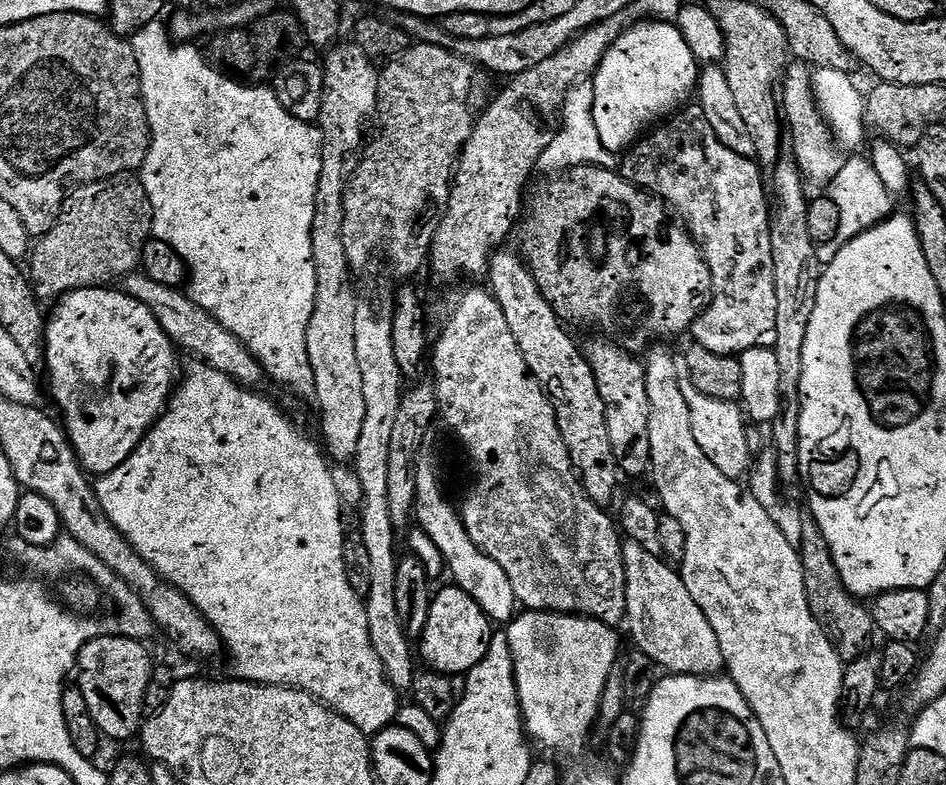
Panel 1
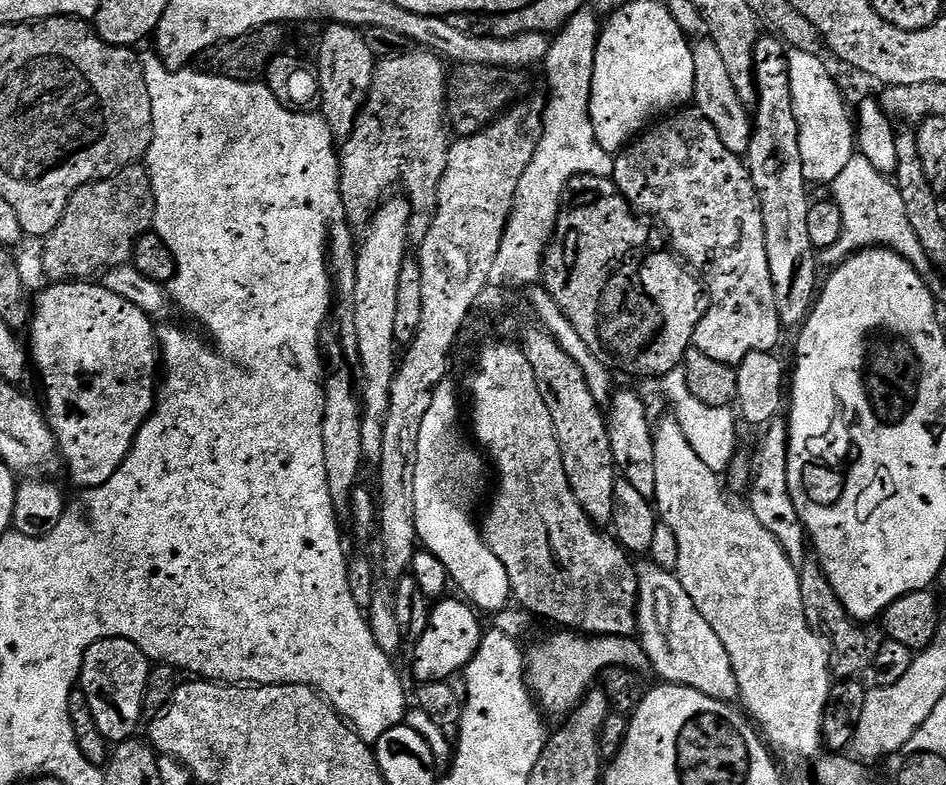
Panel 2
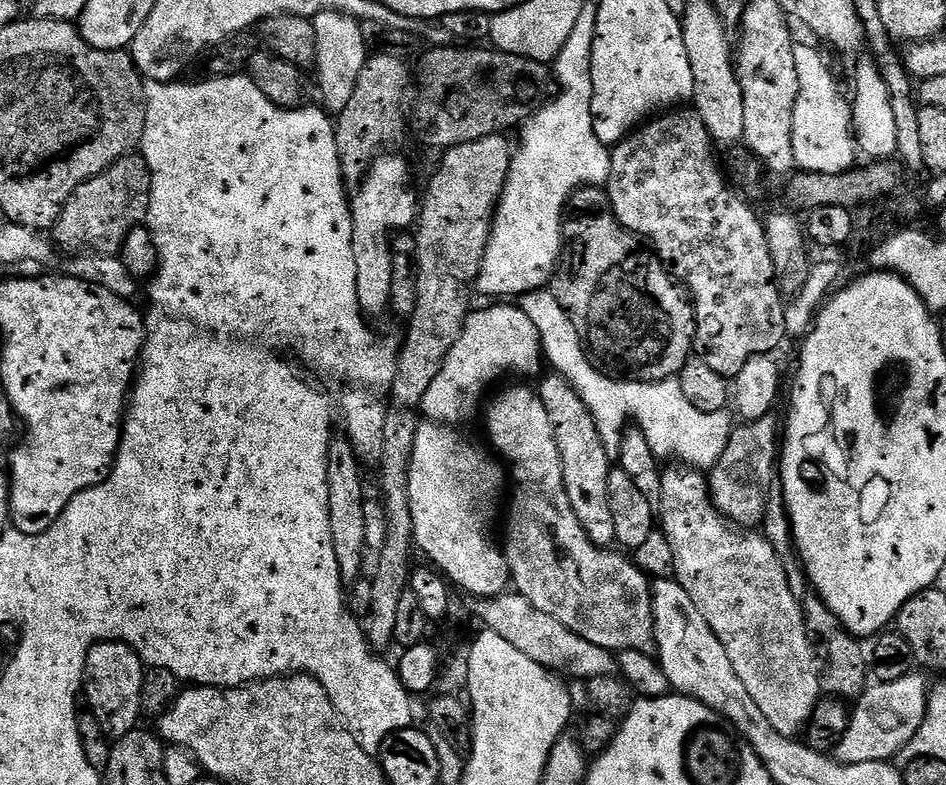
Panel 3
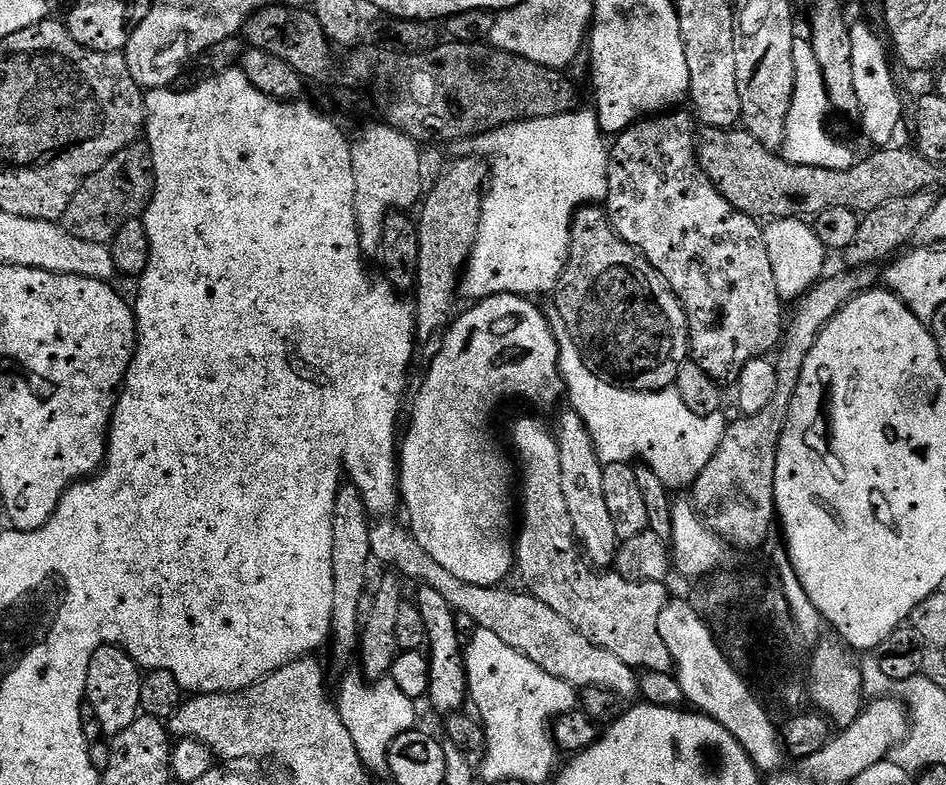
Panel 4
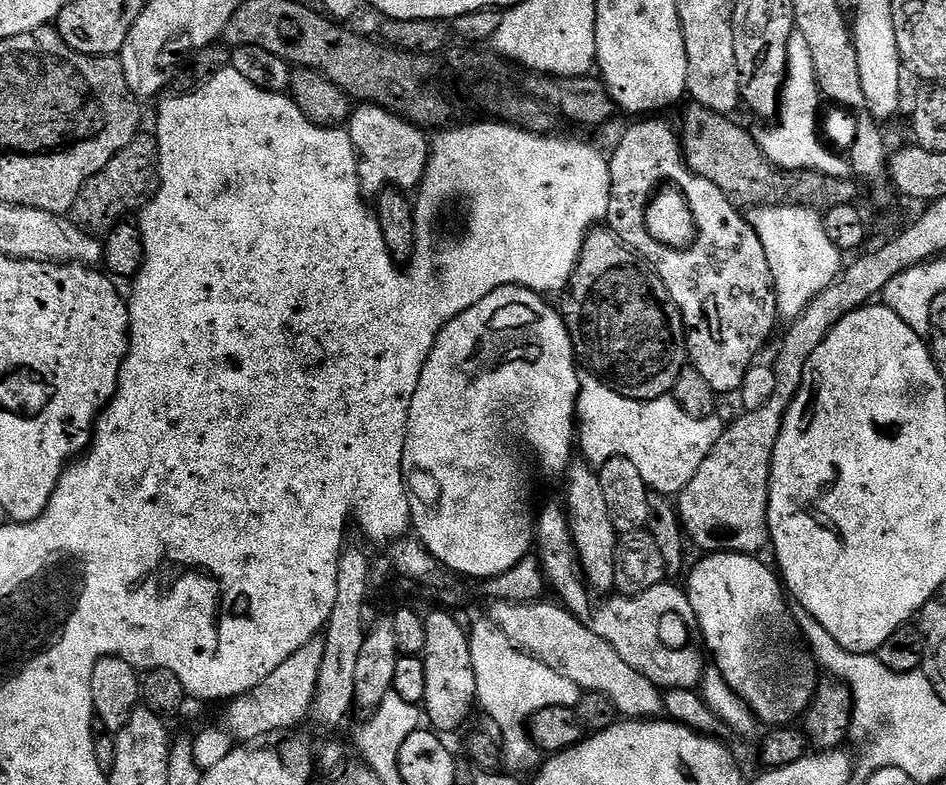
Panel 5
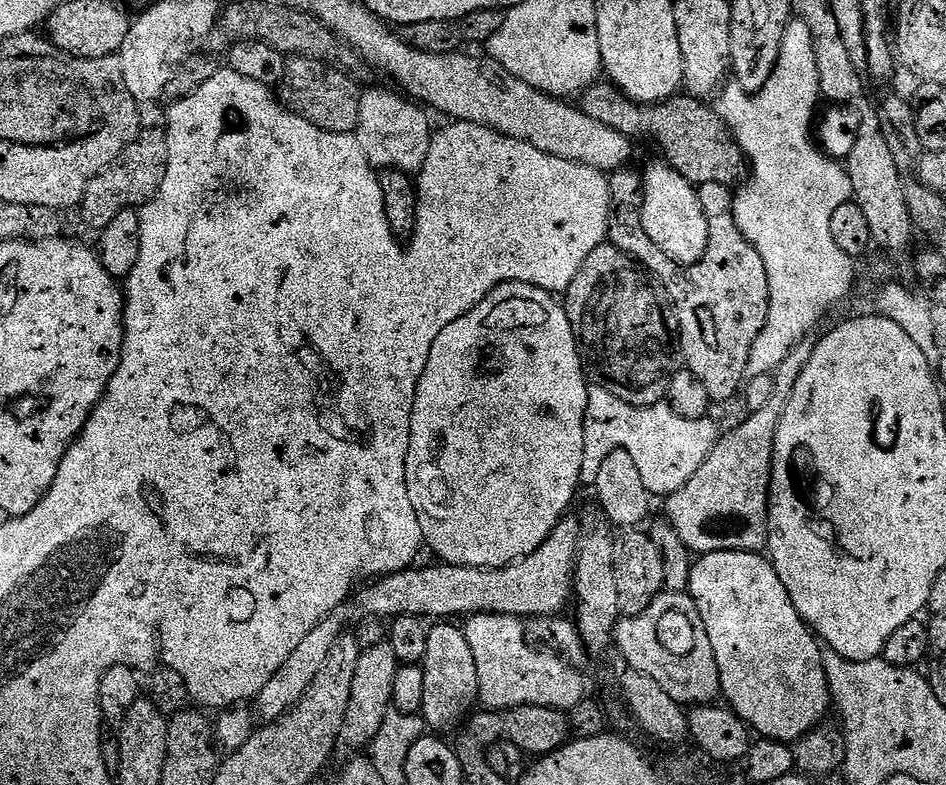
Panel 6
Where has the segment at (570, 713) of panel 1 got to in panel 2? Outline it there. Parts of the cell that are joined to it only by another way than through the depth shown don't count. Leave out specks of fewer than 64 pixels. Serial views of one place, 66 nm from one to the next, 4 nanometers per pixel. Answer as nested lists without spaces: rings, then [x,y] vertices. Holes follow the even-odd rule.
[[[556,630],[553,636],[540,640],[526,652],[526,683],[539,707],[549,717],[560,716],[566,710],[572,710],[581,703],[585,693],[593,687],[592,679],[599,677],[608,668],[629,668],[641,674],[652,672],[652,663],[639,639],[631,636],[587,636],[572,630]]]

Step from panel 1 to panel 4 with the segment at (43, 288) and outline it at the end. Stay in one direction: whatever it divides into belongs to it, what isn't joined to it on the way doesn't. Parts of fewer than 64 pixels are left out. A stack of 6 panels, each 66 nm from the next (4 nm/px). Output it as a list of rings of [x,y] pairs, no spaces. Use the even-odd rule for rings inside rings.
[[[137,142],[126,146],[126,150],[114,154],[114,158],[110,158],[110,162],[106,162],[98,174],[90,174],[90,178],[78,186],[74,198],[70,198],[70,206],[66,206],[62,224],[86,242],[107,245],[127,220],[143,217],[152,201],[153,187],[152,152],[147,143]]]

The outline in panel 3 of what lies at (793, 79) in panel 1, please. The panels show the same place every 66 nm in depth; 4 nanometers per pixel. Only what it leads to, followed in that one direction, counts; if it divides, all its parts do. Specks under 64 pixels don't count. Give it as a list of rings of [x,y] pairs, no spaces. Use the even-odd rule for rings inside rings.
[[[797,43],[794,51],[798,66],[798,102],[794,106],[794,154],[796,163],[806,172],[847,172],[857,163],[858,149],[852,130],[852,106],[842,93],[836,89],[836,80],[819,52],[819,47],[811,48],[808,44]]]

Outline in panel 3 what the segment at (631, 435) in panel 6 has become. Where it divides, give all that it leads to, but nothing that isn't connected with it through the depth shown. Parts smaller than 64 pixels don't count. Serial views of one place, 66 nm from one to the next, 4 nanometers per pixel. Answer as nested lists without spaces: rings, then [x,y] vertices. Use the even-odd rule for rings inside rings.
[[[548,288],[530,290],[518,297],[518,307],[534,322],[540,335],[540,347],[543,355],[553,364],[555,371],[565,376],[576,388],[576,392],[586,402],[592,412],[594,422],[601,434],[616,432],[620,434],[634,422],[635,427],[642,430],[646,442],[650,442],[650,450],[661,461],[673,456],[673,461],[697,470],[711,470],[722,458],[732,437],[734,421],[728,417],[727,411],[703,412],[698,406],[690,403],[690,398],[682,394],[679,379],[659,380],[657,384],[643,384],[637,380],[613,378],[607,372],[601,372],[592,363],[584,343],[574,330],[574,322],[562,310],[558,298]]]

